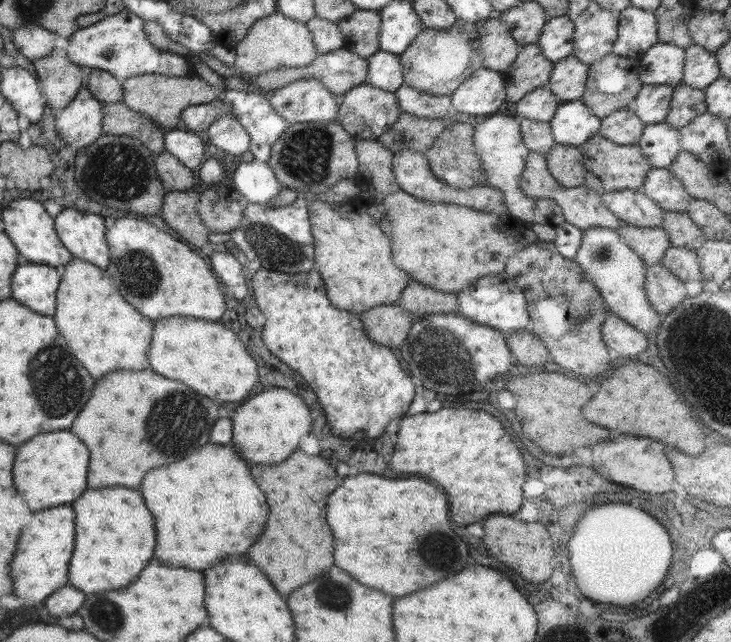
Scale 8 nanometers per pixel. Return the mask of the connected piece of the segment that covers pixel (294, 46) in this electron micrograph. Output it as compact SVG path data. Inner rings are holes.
M277 12L255 20L233 51L235 58L231 66L237 70L239 78L245 82L253 76L279 67L303 68L311 64L317 56L305 23L288 19Z

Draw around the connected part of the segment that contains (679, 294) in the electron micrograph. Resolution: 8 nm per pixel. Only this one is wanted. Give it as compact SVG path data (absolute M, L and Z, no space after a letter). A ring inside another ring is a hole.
M660 264L645 266L645 296L651 308L659 315L671 312L675 305L686 298L683 282Z

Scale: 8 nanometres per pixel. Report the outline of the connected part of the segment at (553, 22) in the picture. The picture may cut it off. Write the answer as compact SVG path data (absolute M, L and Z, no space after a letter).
M565 15L550 17L535 43L541 54L552 63L572 54L574 26Z

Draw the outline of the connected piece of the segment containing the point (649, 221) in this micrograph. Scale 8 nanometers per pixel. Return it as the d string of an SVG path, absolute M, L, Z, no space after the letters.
M619 190L600 195L603 206L622 224L655 228L661 226L663 210L641 191Z

